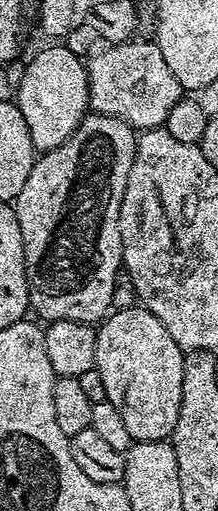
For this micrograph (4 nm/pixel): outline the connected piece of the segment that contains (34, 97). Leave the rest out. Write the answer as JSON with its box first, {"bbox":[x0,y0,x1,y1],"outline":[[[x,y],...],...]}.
{"bbox":[16,43,91,154],"outline":[[[65,43],[51,44],[51,48],[40,49],[27,62],[22,77],[16,80],[16,103],[24,122],[28,122],[28,134],[32,134],[32,146],[38,154],[64,143],[91,111],[87,65],[72,49],[62,45]]]}

